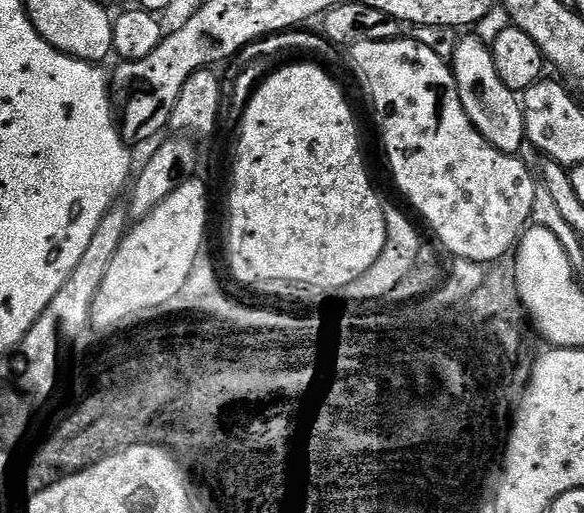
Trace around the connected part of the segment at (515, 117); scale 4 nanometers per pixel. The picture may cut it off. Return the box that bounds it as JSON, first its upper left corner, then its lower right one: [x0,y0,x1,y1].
[451,35,525,154]

